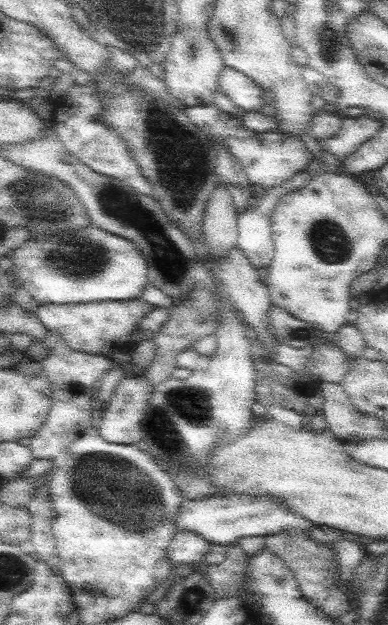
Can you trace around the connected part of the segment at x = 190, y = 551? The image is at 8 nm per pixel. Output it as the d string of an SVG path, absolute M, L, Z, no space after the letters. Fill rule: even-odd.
M178 531L174 539L168 544L168 559L172 565L196 565L202 563L206 557L209 541L194 531Z

